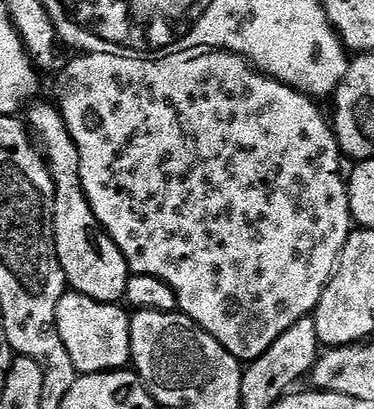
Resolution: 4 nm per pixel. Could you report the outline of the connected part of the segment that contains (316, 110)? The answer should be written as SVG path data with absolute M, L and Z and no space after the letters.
M101 49L80 53L77 56L77 59L70 60L65 67L63 64L55 76L57 79L54 103L60 108L60 115L66 121L66 129L70 133L74 145L78 145L80 180L82 181L82 189L86 193L86 201L90 201L90 209L94 213L94 217L100 222L104 232L112 238L114 245L118 245L118 249L122 249L122 257L126 257L128 270L132 275L149 275L166 281L166 285L170 285L170 289L174 289L177 308L189 315L195 323L202 325L202 329L206 329L206 333L210 333L210 337L214 337L221 343L235 359L251 361L262 357L262 353L266 353L266 349L270 349L270 345L274 345L274 341L278 341L278 337L282 337L282 333L286 333L286 329L290 329L290 325L294 325L294 321L309 318L315 312L326 285L332 279L332 274L336 272L336 263L340 260L340 250L346 245L348 236L354 230L350 201L348 200L348 184L338 175L339 161L342 156L340 144L336 141L333 124L329 120L327 123L323 113L320 112L321 104L312 96L303 95L301 91L295 91L290 85L279 83L278 80L271 79L263 71L256 70L248 60L241 55L234 54L233 51L204 49L197 53L195 50L191 50L168 55L165 59L131 59L128 56L116 55L113 51Z

